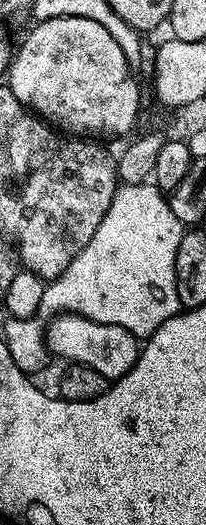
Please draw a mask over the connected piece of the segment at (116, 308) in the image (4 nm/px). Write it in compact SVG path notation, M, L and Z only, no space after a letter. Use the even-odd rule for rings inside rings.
M123 183L119 187L118 193L112 198L112 206L108 206L108 214L104 214L104 222L100 222L96 234L92 234L92 242L88 242L88 246L84 246L84 250L80 250L80 254L76 254L76 258L72 260L68 266L68 270L64 270L64 274L60 274L55 280L47 283L46 289L44 290L44 298L40 298L39 313L43 317L46 315L46 318L53 318L59 314L83 316L85 320L91 320L92 322L124 326L124 330L128 330L139 338L153 336L156 329L160 328L164 322L175 319L180 311L178 291L176 290L176 250L180 246L180 238L182 237L183 231L184 225L178 221L176 214L172 214L169 199L161 191L156 190L153 183Z

